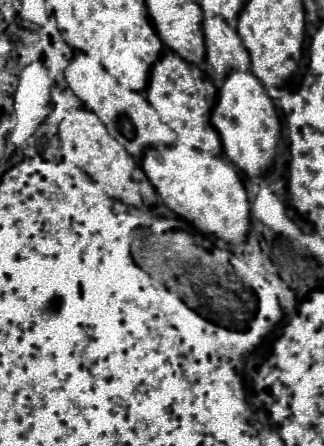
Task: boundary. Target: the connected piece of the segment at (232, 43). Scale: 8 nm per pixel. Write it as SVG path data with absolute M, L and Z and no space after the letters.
M206 16L202 22L204 40L206 40L206 64L218 74L230 70L246 70L250 54L242 46L242 40L232 22L220 16Z

